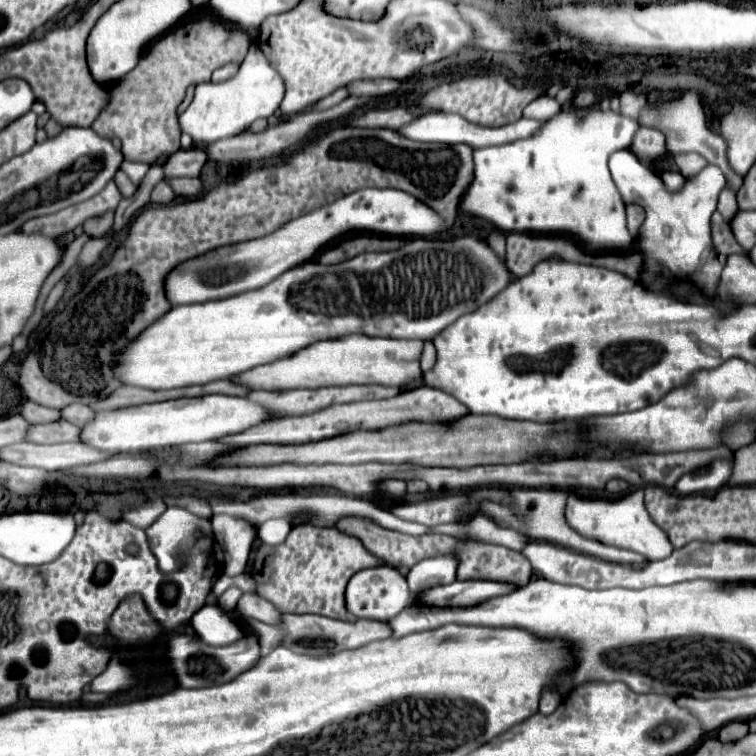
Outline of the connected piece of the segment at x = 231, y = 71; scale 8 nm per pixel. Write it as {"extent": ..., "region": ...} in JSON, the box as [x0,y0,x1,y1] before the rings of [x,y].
{"extent":[213,64,239,82],"region":[[[225,64],[223,68],[217,68],[215,72],[213,72],[213,82],[223,82],[223,80],[229,80],[231,76],[235,76],[235,72],[237,72],[237,68],[239,68],[239,64]]]}

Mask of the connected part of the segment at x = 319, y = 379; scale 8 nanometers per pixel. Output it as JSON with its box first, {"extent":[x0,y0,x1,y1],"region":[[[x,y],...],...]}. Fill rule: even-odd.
{"extent":[233,336,423,390],"region":[[[345,336],[339,340],[327,340],[319,344],[311,344],[303,352],[289,356],[289,360],[277,360],[275,364],[265,364],[263,368],[255,368],[251,372],[243,372],[243,376],[233,378],[253,390],[291,390],[291,388],[321,388],[321,386],[349,386],[349,384],[381,384],[381,386],[409,386],[411,382],[423,382],[423,372],[419,366],[423,352],[423,342],[419,340],[393,340],[393,338],[367,338],[367,336]]]}

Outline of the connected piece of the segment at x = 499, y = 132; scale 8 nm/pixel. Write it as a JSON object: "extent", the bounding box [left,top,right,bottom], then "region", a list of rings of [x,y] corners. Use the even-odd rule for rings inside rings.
{"extent":[399,112,541,148],"region":[[[431,112],[431,114],[423,114],[419,116],[415,122],[403,126],[399,132],[403,136],[407,136],[409,140],[417,140],[417,142],[441,142],[441,144],[469,144],[471,148],[487,148],[487,146],[503,146],[503,144],[511,144],[515,140],[521,138],[529,138],[531,134],[537,134],[537,130],[541,128],[541,120],[531,120],[531,118],[521,118],[515,124],[503,126],[503,128],[487,128],[487,126],[479,126],[479,124],[471,124],[467,120],[463,120],[461,116],[455,114],[447,114],[447,112]]]}

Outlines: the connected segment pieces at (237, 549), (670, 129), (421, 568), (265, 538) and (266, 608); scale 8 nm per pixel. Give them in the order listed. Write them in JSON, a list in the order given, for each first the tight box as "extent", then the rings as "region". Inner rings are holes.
[{"extent":[211,514,257,556],"region":[[[215,514],[211,518],[211,526],[215,540],[227,546],[227,554],[249,556],[251,546],[257,538],[257,528],[251,522],[227,514]]]},{"extent":[641,90,743,190],"region":[[[695,90],[691,92],[685,92],[679,100],[675,102],[669,102],[669,104],[661,104],[661,106],[647,106],[645,112],[641,114],[641,124],[643,126],[651,126],[651,128],[659,128],[665,138],[667,138],[667,150],[671,154],[675,152],[699,152],[701,156],[705,156],[709,160],[709,164],[715,164],[723,170],[725,178],[729,180],[731,188],[739,190],[739,186],[743,184],[737,174],[731,172],[729,164],[727,164],[727,158],[725,158],[725,140],[711,132],[707,126],[705,126],[705,112],[703,112],[703,106],[699,102],[699,96]]]},{"extent":[407,554,457,594],"region":[[[451,554],[421,560],[407,574],[407,582],[411,586],[411,592],[417,594],[417,592],[423,592],[433,586],[453,582],[455,570],[451,570],[451,568],[457,568],[457,558]]]},{"extent":[259,520,291,546],"region":[[[267,520],[265,524],[259,526],[259,538],[263,544],[277,546],[287,538],[289,530],[291,530],[291,524],[287,520]]]},{"extent":[237,594,281,624],"region":[[[243,594],[239,604],[237,604],[237,610],[243,614],[243,616],[249,616],[249,618],[255,618],[259,622],[267,622],[267,624],[279,624],[281,622],[281,612],[267,600],[259,598],[257,594]]]}]

